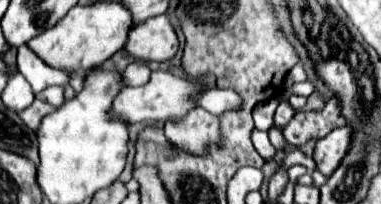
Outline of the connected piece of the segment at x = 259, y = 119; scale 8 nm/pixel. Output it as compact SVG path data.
M275 98L256 105L252 110L255 128L269 130L274 124L273 117L277 106L278 101Z

